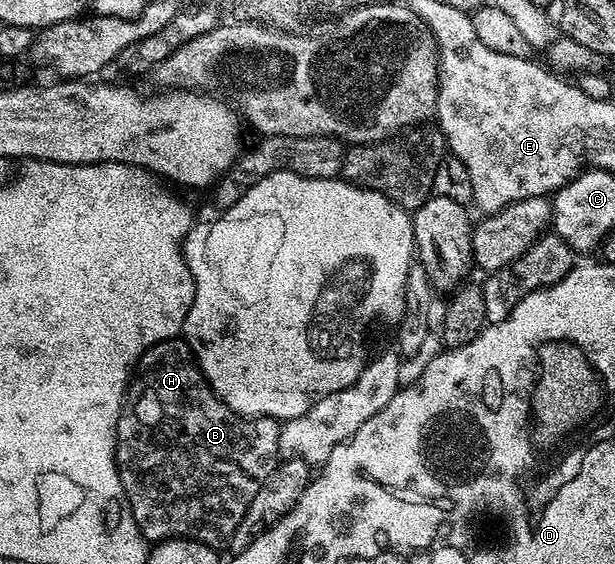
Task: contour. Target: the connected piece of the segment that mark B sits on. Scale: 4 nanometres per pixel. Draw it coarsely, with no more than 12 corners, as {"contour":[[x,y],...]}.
{"contour":[[221,398],[118,419],[147,541],[229,544],[283,424]]}

